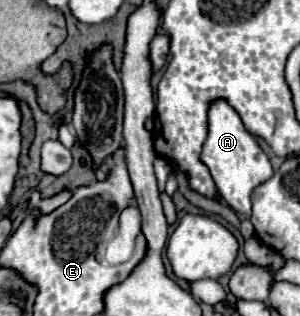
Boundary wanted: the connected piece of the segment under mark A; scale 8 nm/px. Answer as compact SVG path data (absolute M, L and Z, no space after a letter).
M217 98L209 106L209 130L207 130L207 140L201 150L201 162L209 168L213 182L217 186L219 196L235 210L245 216L251 212L251 192L255 186L261 182L269 180L273 174L271 162L259 142L247 132L243 126L237 110L227 104L227 100Z

